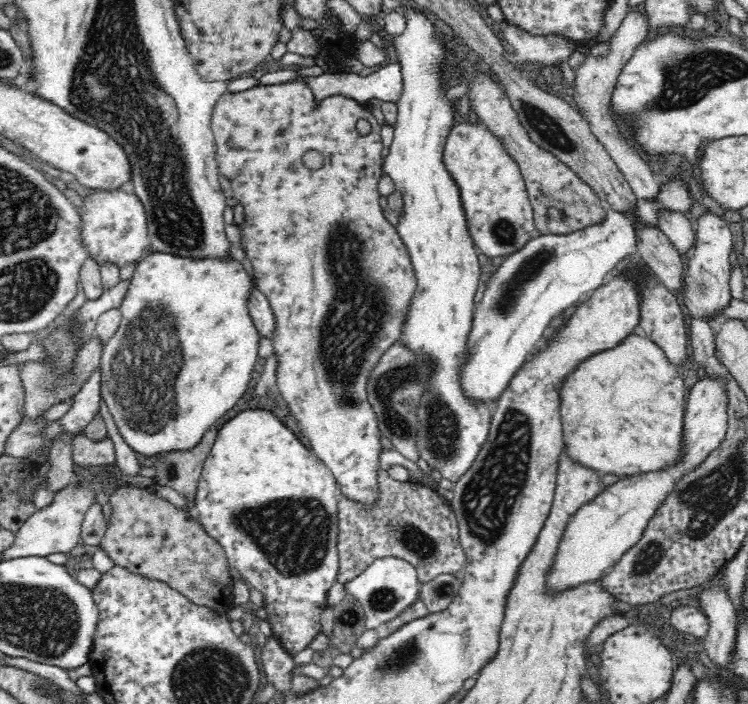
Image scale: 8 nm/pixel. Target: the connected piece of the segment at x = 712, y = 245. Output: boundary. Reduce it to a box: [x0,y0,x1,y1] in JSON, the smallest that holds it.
[684,214,732,320]

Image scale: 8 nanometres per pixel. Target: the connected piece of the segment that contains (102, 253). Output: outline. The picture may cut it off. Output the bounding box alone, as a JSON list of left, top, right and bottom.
[79,189,150,270]

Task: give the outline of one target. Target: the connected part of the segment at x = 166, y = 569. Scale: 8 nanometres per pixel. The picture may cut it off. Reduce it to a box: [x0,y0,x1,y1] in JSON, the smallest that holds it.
[99,486,235,615]

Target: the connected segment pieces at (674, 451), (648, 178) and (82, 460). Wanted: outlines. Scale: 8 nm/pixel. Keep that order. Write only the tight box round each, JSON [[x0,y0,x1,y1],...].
[[561,330,687,476],[572,8,660,199],[72,435,116,466]]

